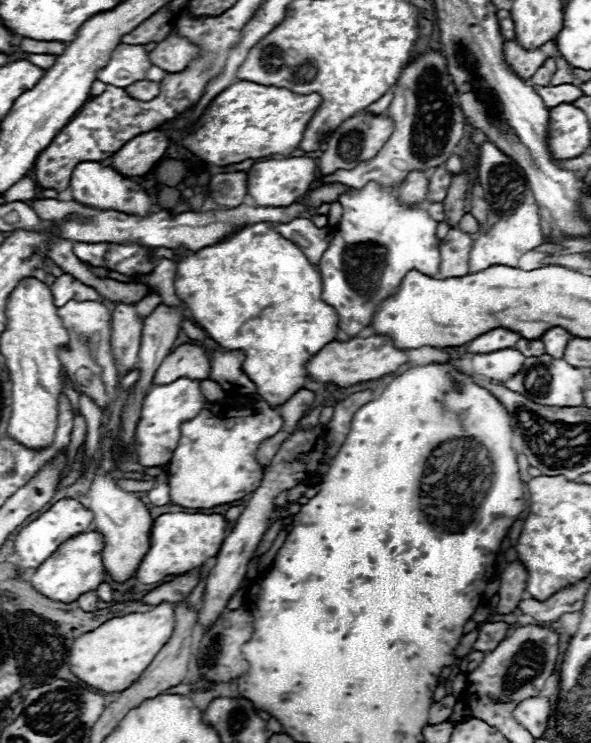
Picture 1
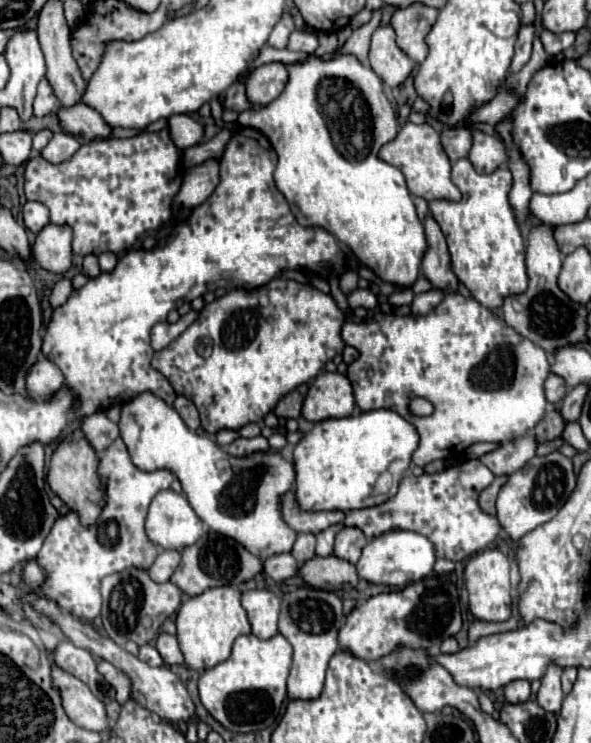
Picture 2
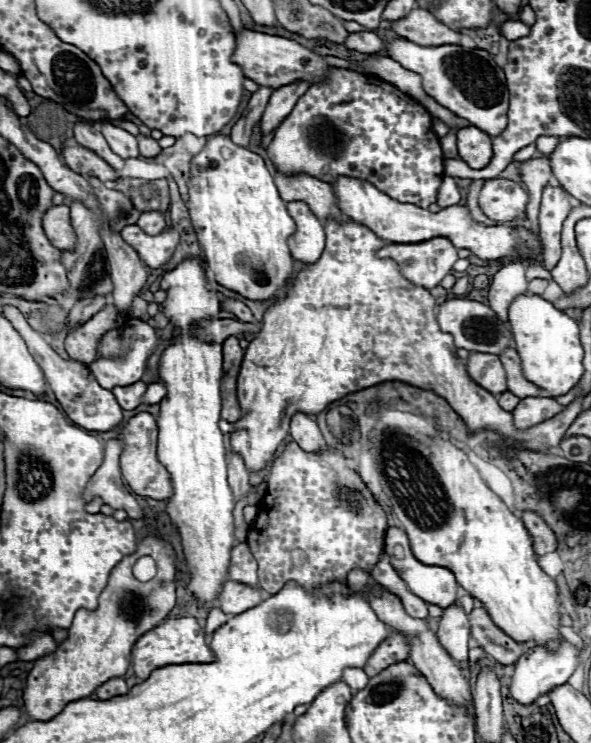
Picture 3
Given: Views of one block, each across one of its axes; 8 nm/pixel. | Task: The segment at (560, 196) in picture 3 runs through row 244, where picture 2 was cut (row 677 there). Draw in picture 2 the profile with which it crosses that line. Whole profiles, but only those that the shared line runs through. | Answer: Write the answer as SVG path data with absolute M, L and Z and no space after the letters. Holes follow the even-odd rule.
M550 666L542 678L542 686L536 694L536 702L546 710L546 712L552 712L552 714L558 714L560 708L562 708L562 700L564 700L564 694L562 694L562 688L560 688L560 674L562 674L562 668L558 666Z

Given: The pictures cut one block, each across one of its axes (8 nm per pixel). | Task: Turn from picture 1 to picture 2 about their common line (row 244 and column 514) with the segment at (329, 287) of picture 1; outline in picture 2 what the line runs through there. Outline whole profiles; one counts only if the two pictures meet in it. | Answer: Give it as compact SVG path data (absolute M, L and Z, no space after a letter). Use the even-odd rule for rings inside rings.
M458 292L446 294L444 300L426 316L392 316L374 312L362 324L346 322L342 338L346 344L360 350L360 358L354 360L346 372L354 386L356 404L364 412L380 408L394 410L418 428L420 446L412 456L416 466L426 466L432 460L446 460L454 454L462 454L476 442L510 442L534 430L546 412L548 402L544 394L544 380L550 374L548 354L534 342L520 336L502 316ZM416 396L432 402L434 412L430 416L420 418L410 412L410 400Z

